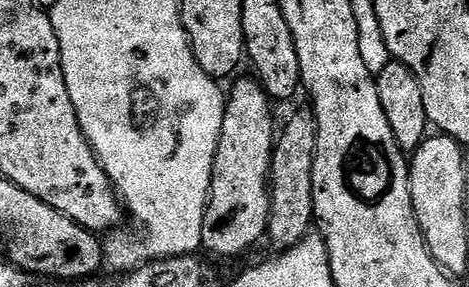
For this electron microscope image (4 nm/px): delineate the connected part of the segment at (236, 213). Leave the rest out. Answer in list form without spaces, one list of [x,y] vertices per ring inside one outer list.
[[[236,78],[226,96],[227,108],[213,161],[211,194],[203,222],[202,250],[219,259],[243,255],[267,234],[271,212],[271,154],[277,142],[277,123],[271,116],[272,100],[254,78]]]

